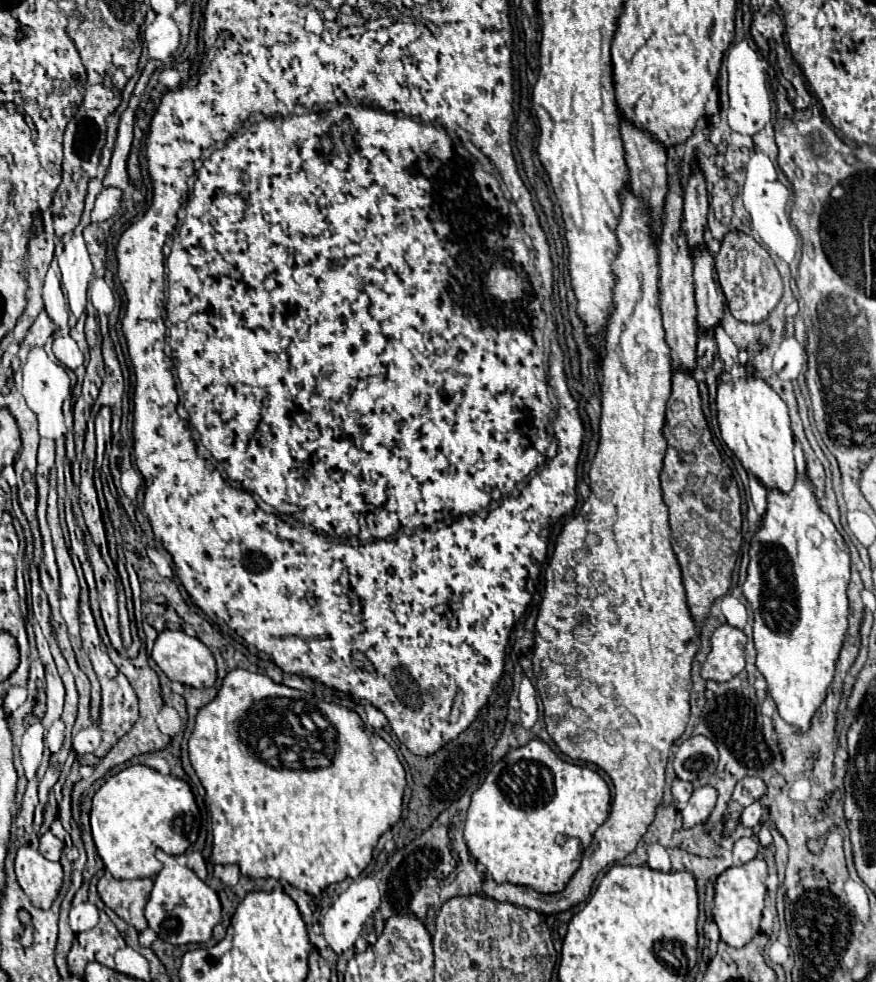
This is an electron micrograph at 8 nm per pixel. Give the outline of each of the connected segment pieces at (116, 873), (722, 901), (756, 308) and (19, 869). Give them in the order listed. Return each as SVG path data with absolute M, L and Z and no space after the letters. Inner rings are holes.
M131 765L121 773L109 777L93 797L91 805L91 829L93 841L97 845L99 857L105 863L105 869L115 879L139 879L155 877L159 873L159 861L155 857L157 849L163 849L169 855L185 853L197 839L199 833L199 809L189 785L173 775L161 775L159 771L147 765Z
M753 859L739 867L729 867L717 877L713 919L719 927L721 939L727 945L743 947L759 933L759 921L761 921L763 901L767 893L765 881L767 881L767 863L763 859Z
M727 233L721 251L715 257L717 261L717 273L721 281L721 289L727 297L729 311L735 319L743 323L761 323L769 317L769 313L777 307L781 293L783 293L783 281L779 277L779 271L769 257L767 249L761 247L753 237L745 233Z
M23 845L15 855L15 873L33 905L39 909L49 909L63 885L61 863L47 861L37 849Z

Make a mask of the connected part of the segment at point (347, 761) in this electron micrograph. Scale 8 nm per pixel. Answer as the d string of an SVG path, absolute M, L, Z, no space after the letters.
M247 669L229 671L223 679L223 685L221 685L217 697L199 709L195 729L189 737L189 761L195 769L201 785L205 787L207 803L209 803L209 811L211 811L211 825L213 825L211 861L215 865L239 863L241 873L251 879L257 879L257 877L285 879L287 883L291 883L293 887L299 887L301 891L305 891L309 895L319 895L327 885L331 885L335 881L343 881L349 875L357 877L371 863L373 847L377 845L379 837L383 833L387 833L401 819L405 769L399 763L393 747L385 739L381 739L377 733L367 729L363 719L355 711L351 711L343 705L327 703L323 699L317 699L311 693L291 689L283 683L275 683L267 675L251 673Z

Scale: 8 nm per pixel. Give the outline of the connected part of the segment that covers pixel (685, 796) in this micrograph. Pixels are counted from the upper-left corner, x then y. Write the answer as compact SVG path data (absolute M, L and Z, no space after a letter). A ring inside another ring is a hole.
M675 779L673 785L671 785L671 791L673 791L673 799L675 799L677 807L683 807L683 805L689 801L691 793L693 793L693 785L691 785L689 781Z

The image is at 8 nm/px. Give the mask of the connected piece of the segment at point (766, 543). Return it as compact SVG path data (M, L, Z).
M797 473L789 493L769 489L765 515L749 547L743 595L751 603L755 617L757 669L767 679L779 715L801 731L809 729L833 681L835 661L847 631L847 583L849 547L831 517L817 505L809 475Z

